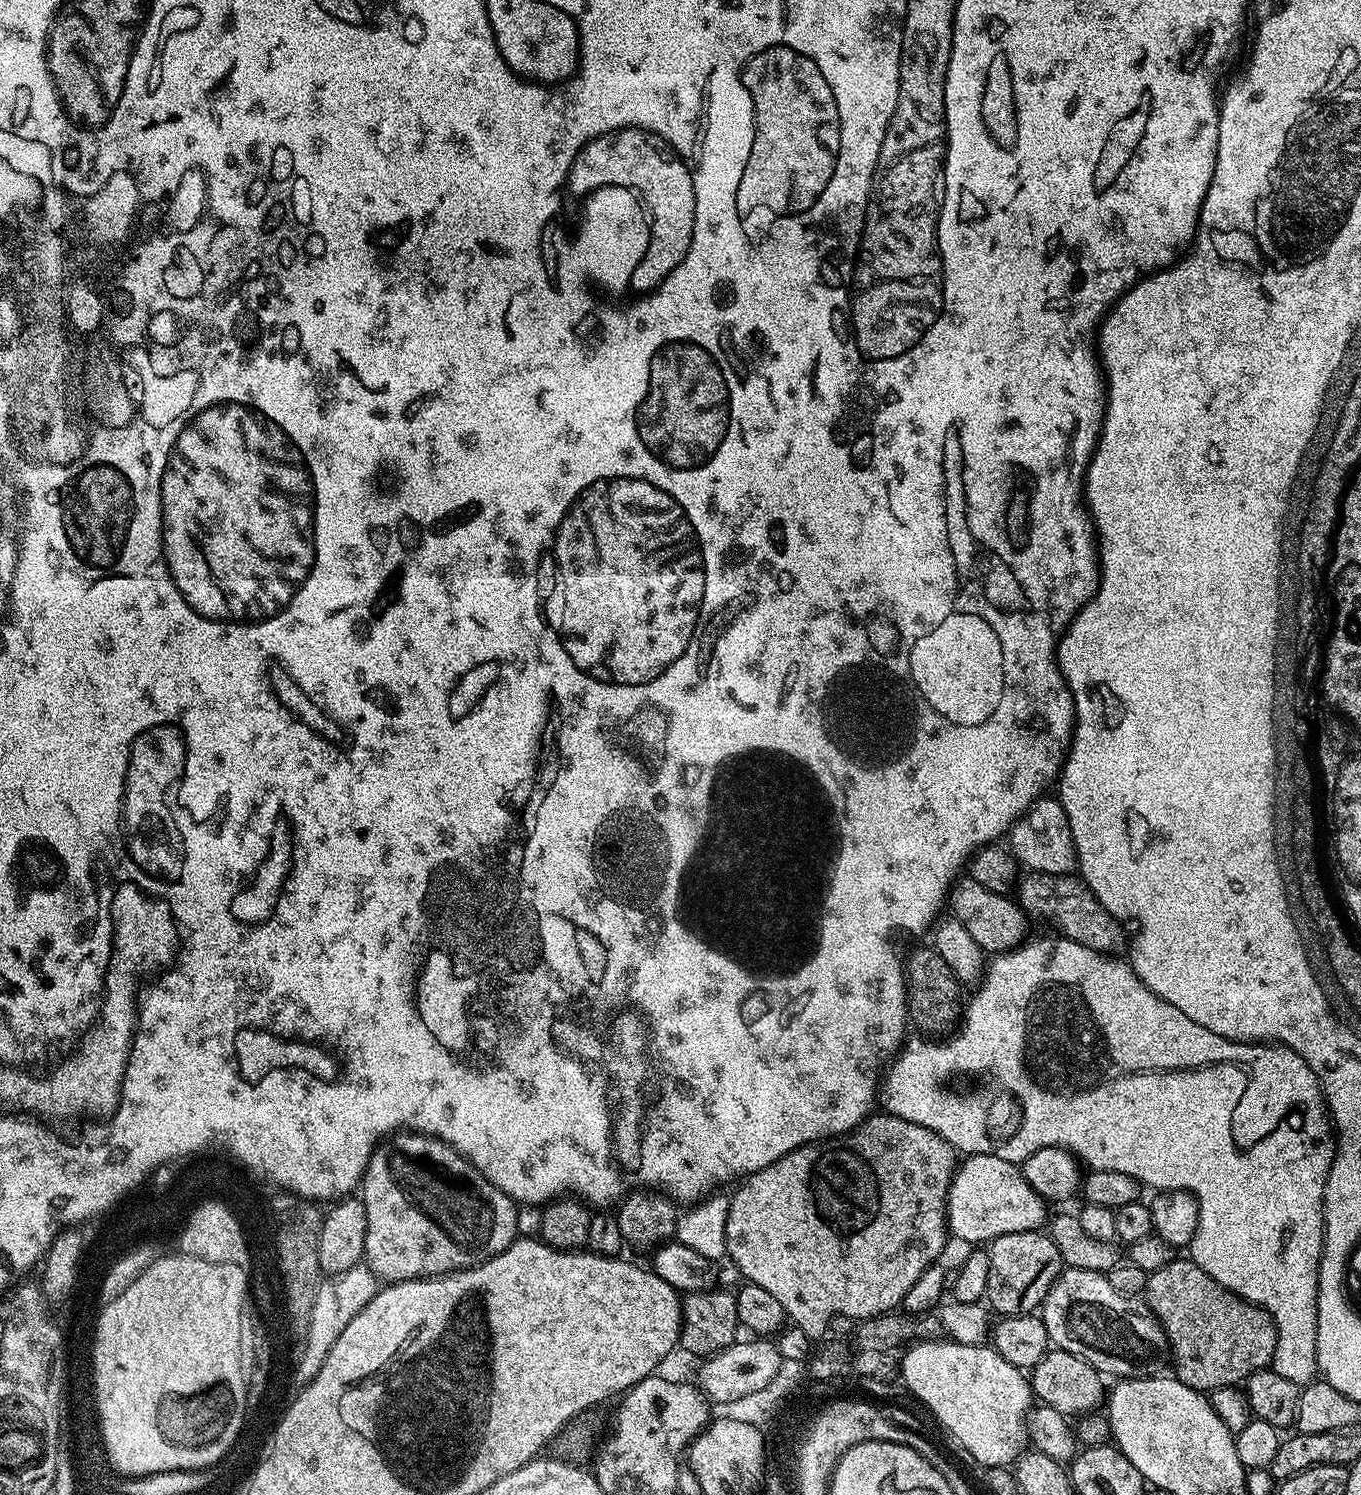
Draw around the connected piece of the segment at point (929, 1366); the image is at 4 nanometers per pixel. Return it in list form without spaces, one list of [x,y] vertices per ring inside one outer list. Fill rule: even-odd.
[[[929,1338],[905,1347],[900,1360],[900,1376],[904,1384],[936,1415],[936,1420],[984,1467],[984,1470],[1015,1465],[1025,1451],[1024,1418],[1033,1407],[1034,1397],[1029,1377],[1015,1368],[996,1349],[979,1344],[959,1344],[949,1338]]]

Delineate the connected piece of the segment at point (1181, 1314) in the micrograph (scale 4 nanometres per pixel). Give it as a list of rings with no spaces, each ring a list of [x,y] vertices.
[[[1173,1258],[1166,1266],[1162,1266],[1162,1270],[1149,1272],[1142,1300],[1168,1340],[1170,1364],[1176,1367],[1174,1376],[1195,1391],[1210,1394],[1216,1388],[1239,1385],[1250,1374],[1272,1363],[1276,1349],[1276,1319],[1259,1304],[1252,1304],[1226,1290],[1226,1286],[1222,1286],[1190,1258]]]

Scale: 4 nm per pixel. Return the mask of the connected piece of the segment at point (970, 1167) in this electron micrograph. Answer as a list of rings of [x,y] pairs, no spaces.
[[[990,1154],[965,1155],[949,1182],[946,1227],[953,1237],[965,1240],[968,1246],[980,1246],[1002,1234],[1039,1229],[1046,1220],[1044,1208],[1046,1202],[1025,1184],[1023,1171],[1017,1165]]]

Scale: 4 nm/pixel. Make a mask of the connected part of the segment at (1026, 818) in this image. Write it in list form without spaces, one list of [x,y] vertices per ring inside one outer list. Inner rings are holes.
[[[1036,797],[1009,825],[1007,838],[1009,855],[1027,871],[1067,875],[1075,867],[1075,848],[1069,834],[1068,820],[1059,799],[1055,797]]]

